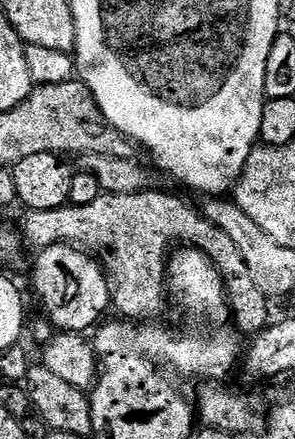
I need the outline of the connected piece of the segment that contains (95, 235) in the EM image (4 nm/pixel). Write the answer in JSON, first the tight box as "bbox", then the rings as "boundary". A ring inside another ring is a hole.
{"bbox":[19,188,270,336],"boundary":[[[151,188],[140,190],[135,194],[106,194],[101,193],[98,198],[91,200],[91,204],[82,206],[63,205],[54,210],[25,210],[19,234],[26,247],[33,246],[37,250],[46,250],[48,246],[68,244],[76,246],[87,254],[96,256],[105,267],[105,277],[109,282],[111,306],[118,310],[120,317],[125,320],[153,320],[164,306],[167,306],[167,251],[174,244],[188,244],[201,250],[210,261],[217,266],[221,280],[225,285],[225,297],[229,300],[232,321],[237,322],[236,329],[242,335],[256,336],[270,325],[270,299],[255,288],[255,280],[251,280],[247,264],[243,264],[243,256],[239,256],[239,248],[231,241],[231,236],[221,228],[208,222],[204,215],[195,207],[188,206],[183,199],[175,194],[163,194]]]}

